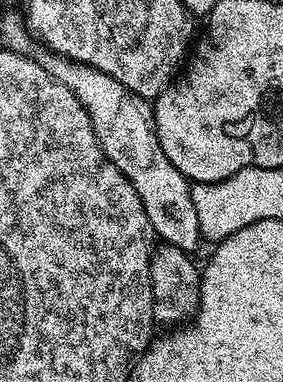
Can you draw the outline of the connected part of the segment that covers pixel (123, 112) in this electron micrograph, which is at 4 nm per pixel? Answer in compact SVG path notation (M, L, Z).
M37 47L34 58L62 86L66 86L82 102L82 106L90 114L90 122L106 158L118 166L118 170L134 186L138 198L142 198L142 210L146 210L146 218L150 218L153 233L163 243L178 246L184 252L195 253L195 248L202 244L198 213L194 211L192 184L162 154L162 146L158 142L156 123L152 113L153 105L143 100L138 94L131 92L118 78L110 78L89 64L80 64L77 60L67 60L57 52L49 52L47 48Z

